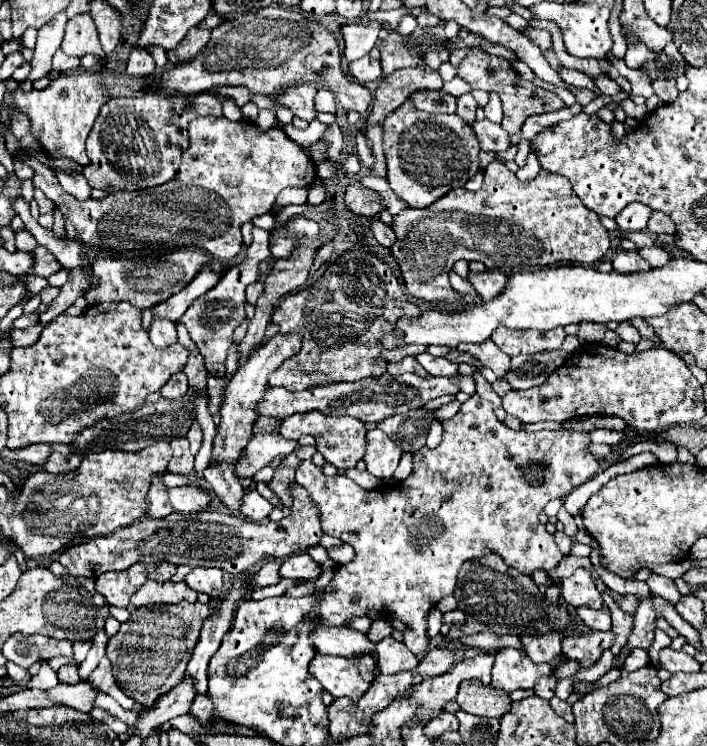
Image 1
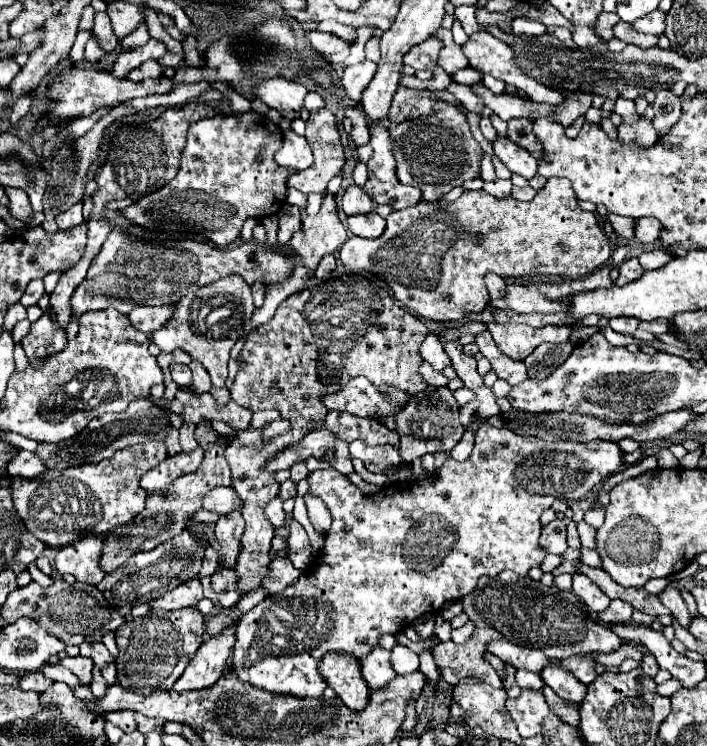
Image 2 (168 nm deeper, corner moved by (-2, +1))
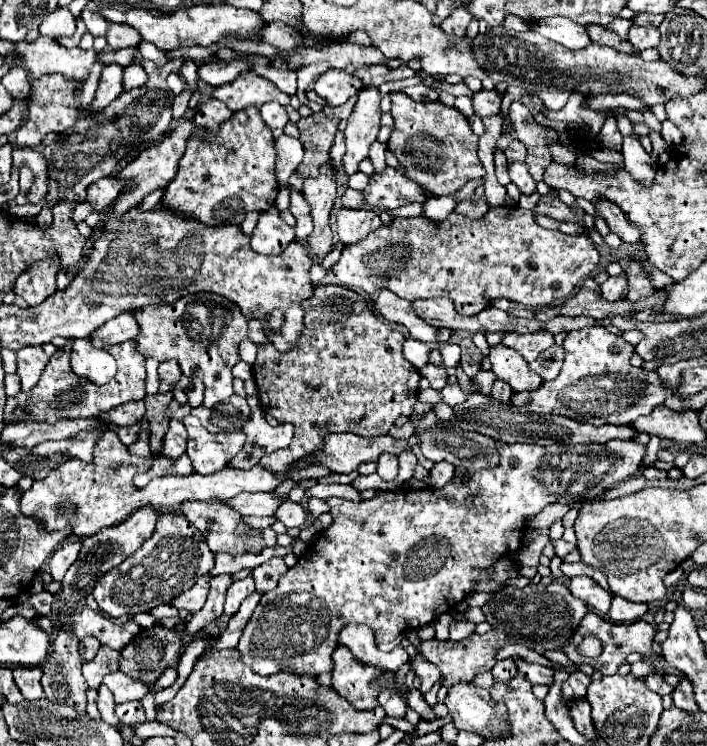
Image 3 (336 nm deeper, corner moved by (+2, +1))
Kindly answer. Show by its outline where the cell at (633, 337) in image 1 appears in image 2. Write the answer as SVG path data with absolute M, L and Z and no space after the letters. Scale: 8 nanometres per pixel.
M619 317L609 321L609 325L611 325L615 331L623 333L623 335L633 335L633 333L637 331L639 323L640 321L633 317Z

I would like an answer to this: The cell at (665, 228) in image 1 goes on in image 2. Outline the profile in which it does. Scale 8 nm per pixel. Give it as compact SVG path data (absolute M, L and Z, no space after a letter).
M641 217L637 219L637 227L635 227L635 237L641 243L653 243L659 239L661 233L661 225L659 219L655 217Z

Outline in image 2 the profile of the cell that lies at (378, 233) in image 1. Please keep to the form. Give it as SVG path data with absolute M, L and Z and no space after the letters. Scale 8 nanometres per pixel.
M371 211L371 213L365 213L365 215L353 215L353 217L349 217L347 227L357 237L377 239L377 237L383 235L385 219L381 215L377 215L375 211Z

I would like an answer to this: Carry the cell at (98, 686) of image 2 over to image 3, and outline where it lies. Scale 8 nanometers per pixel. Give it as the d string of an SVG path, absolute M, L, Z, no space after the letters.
M101 685L99 687L99 697L97 697L97 707L101 713L101 719L107 721L109 725L121 725L121 719L115 715L115 701L113 701L113 693Z

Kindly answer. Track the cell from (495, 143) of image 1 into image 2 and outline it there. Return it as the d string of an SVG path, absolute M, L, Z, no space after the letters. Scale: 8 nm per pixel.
M497 135L493 141L493 151L507 165L507 169L511 169L513 173L523 175L525 179L531 179L537 173L535 157L531 153L527 153L527 149L513 145L511 139Z

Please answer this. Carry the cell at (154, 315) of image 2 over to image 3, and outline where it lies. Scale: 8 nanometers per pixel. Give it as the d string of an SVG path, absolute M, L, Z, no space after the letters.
M121 313L119 317L113 317L103 327L99 327L89 339L91 345L107 347L107 345L119 345L123 341L135 339L139 335L139 325L131 313Z

